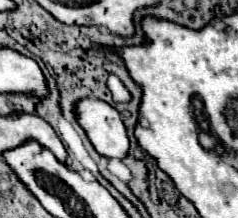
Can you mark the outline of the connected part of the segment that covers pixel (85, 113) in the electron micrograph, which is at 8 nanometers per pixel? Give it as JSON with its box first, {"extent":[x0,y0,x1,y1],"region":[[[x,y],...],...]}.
{"extent":[77,99,129,159],"region":[[[81,99],[77,103],[77,115],[93,147],[103,157],[107,159],[127,157],[129,137],[117,109],[99,99]]]}

